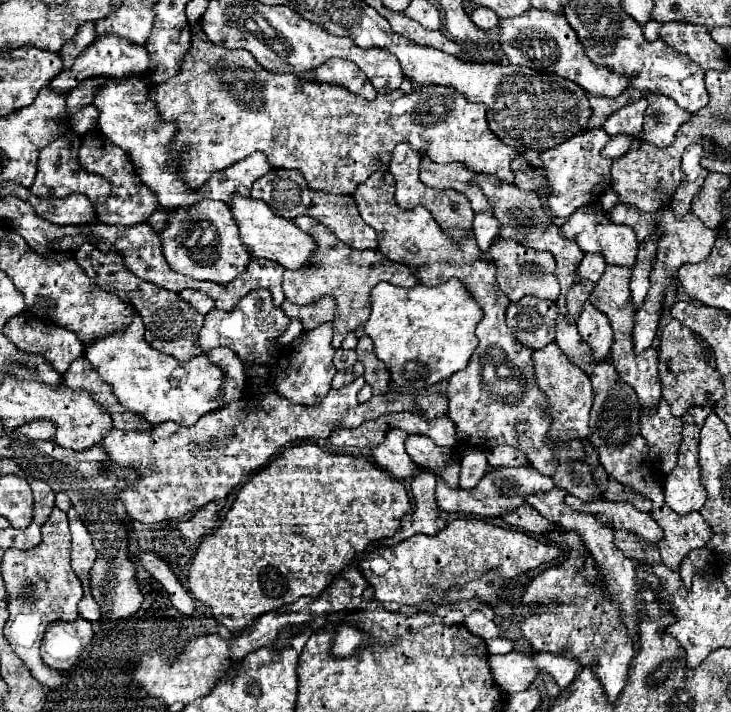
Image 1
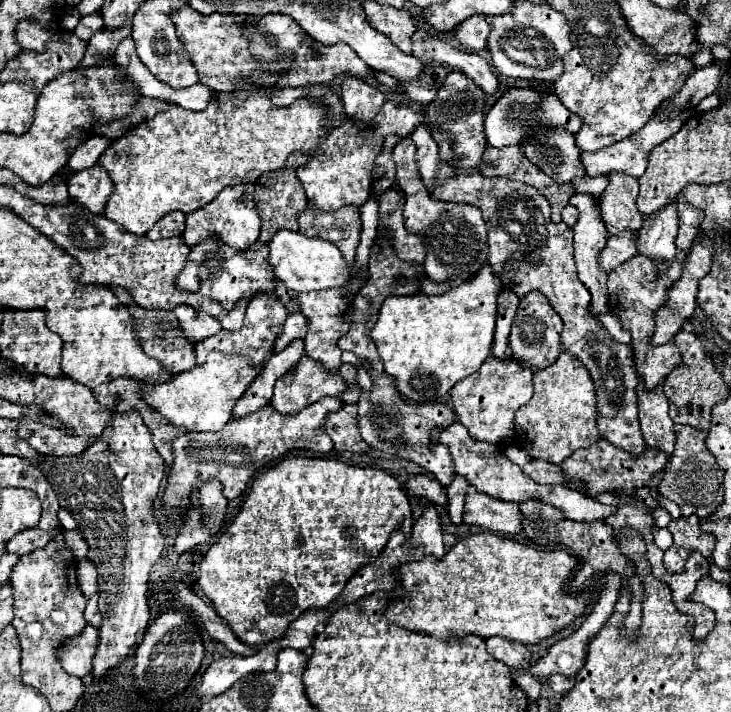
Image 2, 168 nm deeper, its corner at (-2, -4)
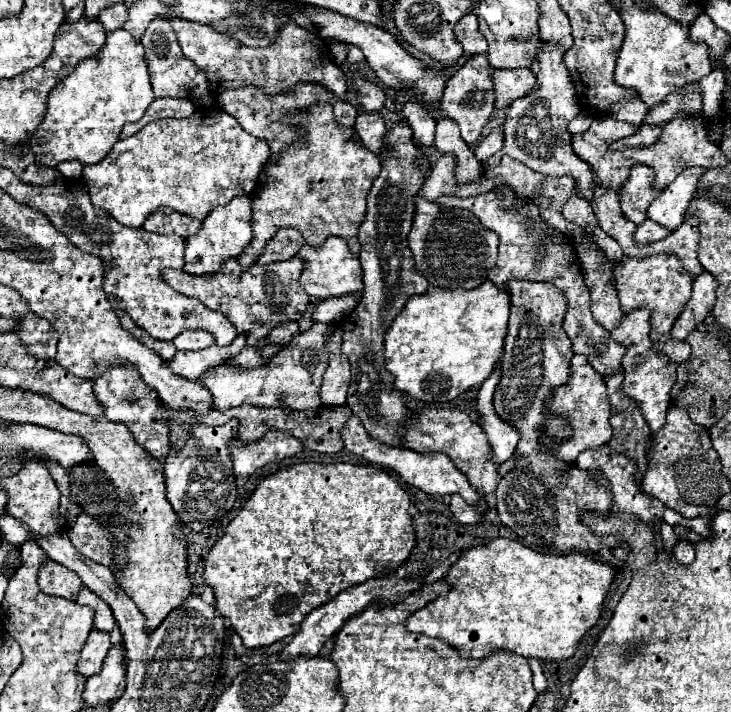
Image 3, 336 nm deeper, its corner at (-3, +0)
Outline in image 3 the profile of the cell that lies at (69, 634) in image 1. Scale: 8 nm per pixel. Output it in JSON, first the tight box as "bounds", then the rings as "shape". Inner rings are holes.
{"bounds":[78,630,112,678],"shape":[[[94,630],[88,636],[88,640],[86,640],[86,644],[84,644],[82,652],[80,652],[78,672],[82,676],[86,676],[86,678],[98,674],[100,668],[102,668],[102,662],[106,658],[106,654],[108,654],[108,650],[110,650],[110,646],[112,646],[110,644],[110,634]]]}

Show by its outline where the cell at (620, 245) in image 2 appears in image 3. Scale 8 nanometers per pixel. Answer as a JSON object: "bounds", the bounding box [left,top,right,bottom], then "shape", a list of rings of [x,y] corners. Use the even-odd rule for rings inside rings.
{"bounds":[634,220,672,244],"shape":[[[646,220],[644,224],[640,224],[640,226],[636,228],[634,238],[636,238],[638,244],[652,244],[652,242],[658,242],[658,240],[668,238],[670,234],[672,234],[672,232],[670,232],[668,228],[656,224],[654,220]]]}

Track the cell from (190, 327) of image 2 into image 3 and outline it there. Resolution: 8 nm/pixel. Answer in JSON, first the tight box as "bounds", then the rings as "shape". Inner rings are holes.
{"bounds":[172,332,212,350],"shape":[[[182,332],[172,342],[178,350],[200,350],[212,344],[212,336],[208,336],[206,332]]]}

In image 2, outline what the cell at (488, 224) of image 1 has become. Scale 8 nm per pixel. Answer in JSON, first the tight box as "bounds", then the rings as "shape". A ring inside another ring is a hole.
{"bounds":[371,264,501,404],"shape":[[[485,264],[473,280],[441,296],[419,292],[413,296],[387,296],[383,300],[371,338],[377,344],[385,372],[395,378],[403,396],[419,404],[437,402],[449,394],[453,384],[481,368],[493,344],[499,290],[501,280]]]}

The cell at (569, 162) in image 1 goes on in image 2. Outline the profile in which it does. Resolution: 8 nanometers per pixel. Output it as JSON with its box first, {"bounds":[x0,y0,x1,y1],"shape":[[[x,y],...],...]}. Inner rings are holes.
{"bounds":[571,174,609,200],"shape":[[[585,174],[585,176],[575,178],[571,184],[573,184],[575,192],[579,192],[579,194],[589,194],[589,196],[593,196],[595,200],[599,200],[599,196],[603,194],[603,190],[605,190],[607,184],[609,184],[609,176],[607,176],[607,174],[599,174],[599,176],[591,178],[589,174]]]}

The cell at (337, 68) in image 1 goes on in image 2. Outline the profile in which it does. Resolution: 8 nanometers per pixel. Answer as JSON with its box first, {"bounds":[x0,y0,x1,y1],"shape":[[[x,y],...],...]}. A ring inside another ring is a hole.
{"bounds":[339,76,385,122],"shape":[[[345,76],[339,90],[345,114],[363,122],[371,122],[385,100],[385,96],[375,86],[365,80],[357,80],[355,76]]]}

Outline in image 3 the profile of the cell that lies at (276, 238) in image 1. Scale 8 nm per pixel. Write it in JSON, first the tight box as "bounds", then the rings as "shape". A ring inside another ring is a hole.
{"bounds":[298,238,364,300],"shape":[[[328,238],[318,250],[304,244],[298,256],[304,258],[308,264],[308,268],[300,276],[300,284],[312,298],[326,300],[326,298],[338,298],[338,296],[348,296],[348,294],[360,296],[364,292],[360,260],[356,254],[350,252],[348,244],[342,238]]]}

